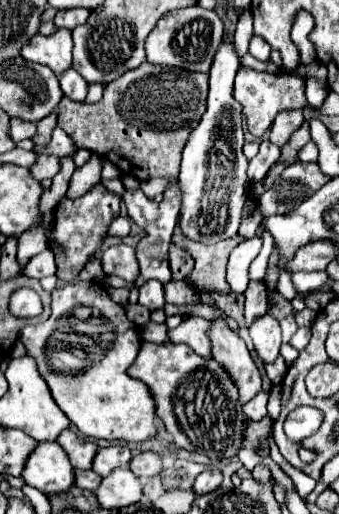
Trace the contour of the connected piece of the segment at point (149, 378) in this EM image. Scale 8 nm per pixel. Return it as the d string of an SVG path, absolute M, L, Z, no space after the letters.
M142 343L142 349L128 369L128 375L134 379L142 379L150 387L156 401L156 413L164 421L166 431L174 437L174 443L180 449L190 447L190 435L182 431L182 423L178 423L178 415L174 415L174 391L182 387L182 379L186 379L186 375L218 375L218 361L214 359L214 363L206 363L206 359L196 355L192 347L182 343Z

